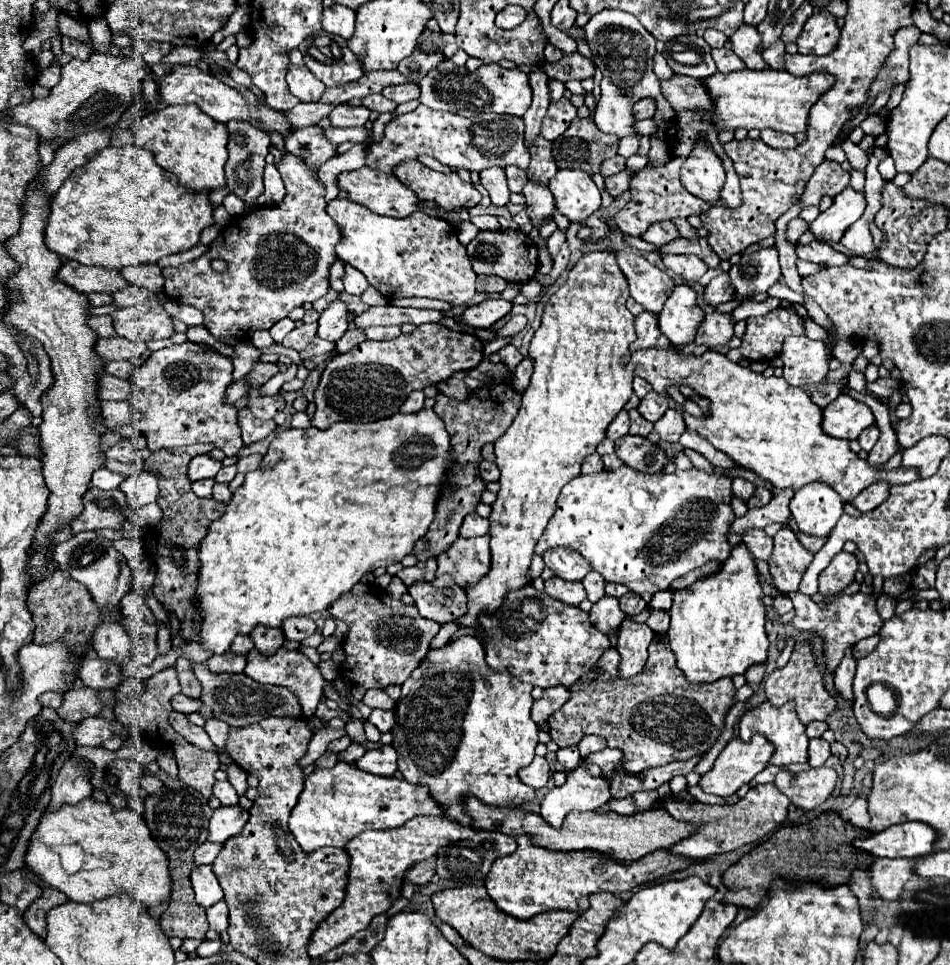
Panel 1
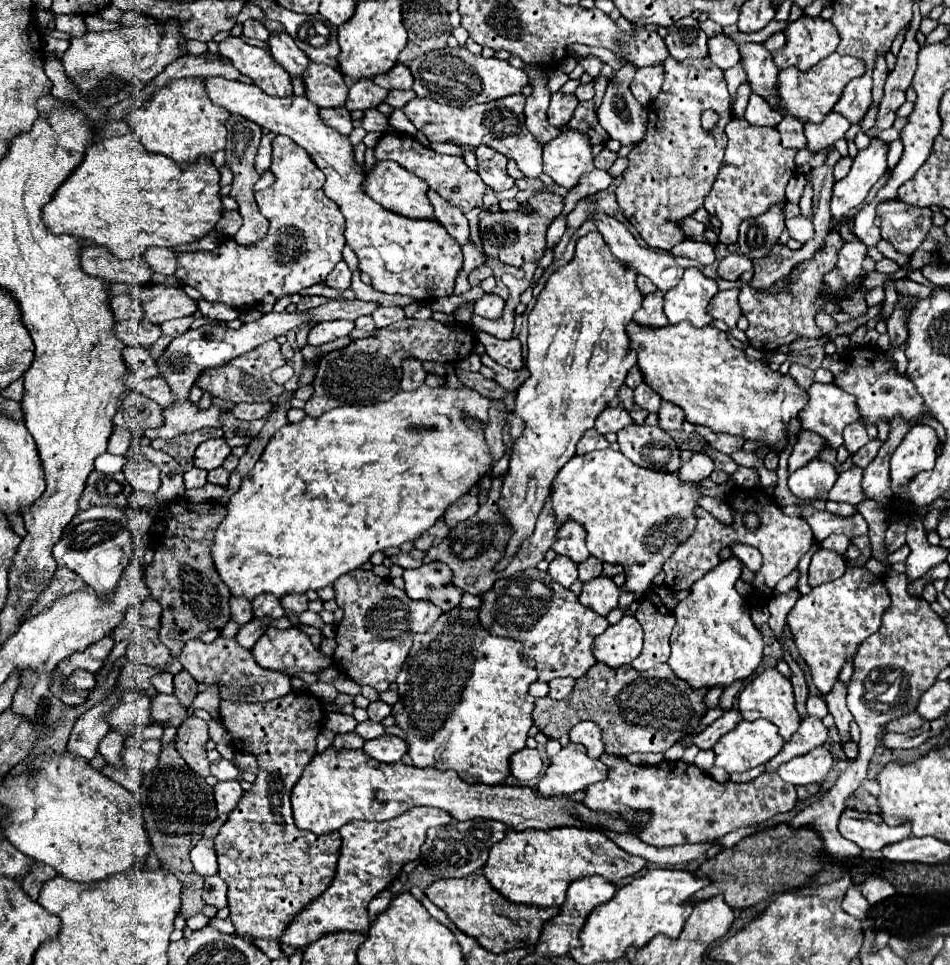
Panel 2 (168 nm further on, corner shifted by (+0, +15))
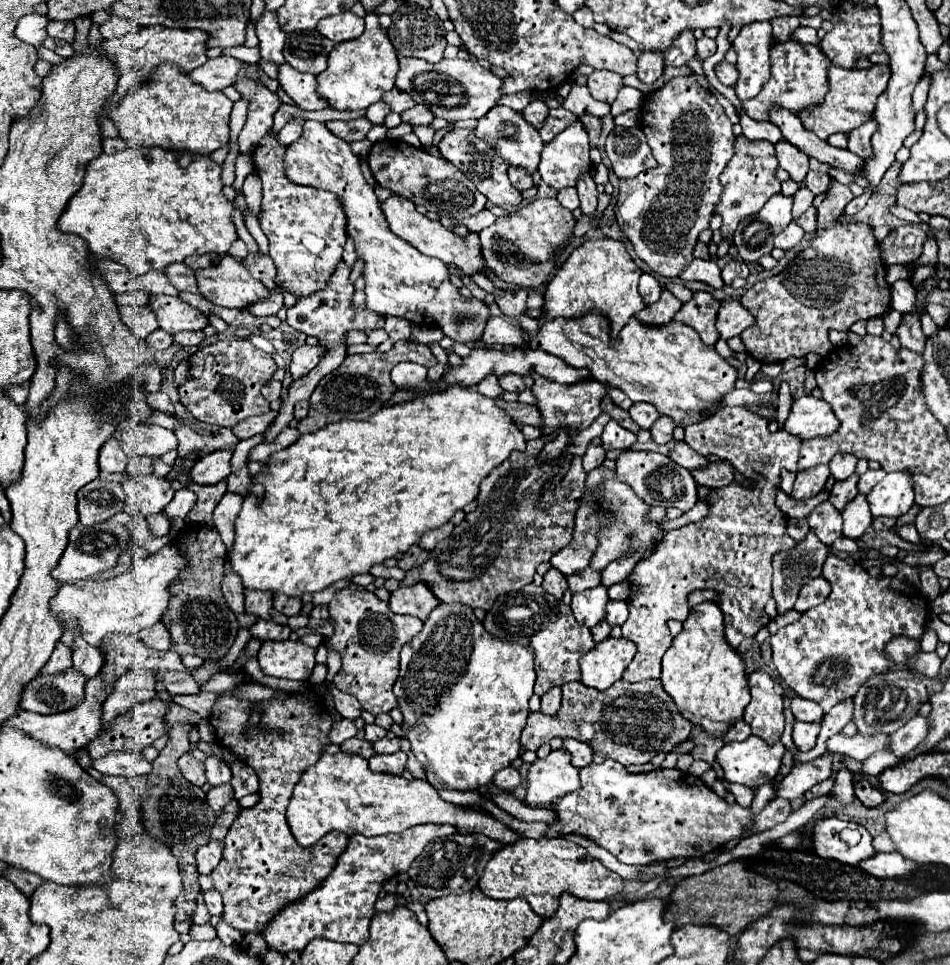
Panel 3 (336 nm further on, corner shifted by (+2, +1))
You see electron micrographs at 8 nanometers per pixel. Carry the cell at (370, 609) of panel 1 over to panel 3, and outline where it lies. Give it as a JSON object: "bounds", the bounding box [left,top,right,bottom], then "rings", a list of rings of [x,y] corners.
{"bounds":[326,584,422,716],"rings":[[[348,584],[334,594],[330,600],[330,618],[334,622],[334,634],[326,640],[326,644],[342,658],[342,670],[334,676],[334,686],[340,692],[358,698],[362,708],[374,716],[398,708],[392,686],[398,678],[400,648],[410,642],[418,630],[422,630],[422,620],[396,616],[386,602],[356,584]]]}

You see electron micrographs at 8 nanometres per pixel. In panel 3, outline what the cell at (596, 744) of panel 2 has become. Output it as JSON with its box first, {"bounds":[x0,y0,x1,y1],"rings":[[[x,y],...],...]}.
{"bounds":[564,738,592,768],"rings":[[[566,738],[564,740],[564,748],[570,752],[572,764],[576,768],[584,768],[584,766],[588,766],[592,762],[592,752],[588,750],[588,746],[584,742],[578,742],[574,738]]]}

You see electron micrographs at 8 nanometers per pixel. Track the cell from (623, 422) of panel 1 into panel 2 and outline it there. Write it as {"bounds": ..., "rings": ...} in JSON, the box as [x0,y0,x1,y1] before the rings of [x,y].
{"bounds":[596,406,632,434],"rings":[[[616,406],[616,408],[606,408],[606,410],[596,418],[596,430],[598,430],[600,434],[618,432],[618,430],[630,426],[630,424],[632,424],[630,414],[628,414],[624,408],[620,408],[620,406]]]}

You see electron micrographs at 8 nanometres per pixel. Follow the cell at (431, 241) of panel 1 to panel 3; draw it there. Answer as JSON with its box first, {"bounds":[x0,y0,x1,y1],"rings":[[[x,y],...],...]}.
{"bounds":[284,122,490,342],"rings":[[[304,122],[304,134],[300,140],[296,140],[294,144],[288,146],[286,154],[284,154],[284,174],[286,178],[290,178],[290,182],[294,184],[302,184],[302,186],[312,186],[312,188],[322,188],[322,190],[330,190],[336,196],[340,196],[342,206],[346,210],[346,218],[348,218],[348,234],[354,238],[356,244],[356,252],[360,258],[364,258],[364,278],[366,278],[366,306],[382,316],[398,316],[398,318],[406,318],[414,324],[424,324],[424,322],[432,322],[436,328],[442,330],[444,336],[452,338],[454,342],[478,342],[482,338],[484,326],[490,318],[488,306],[484,306],[484,302],[470,298],[466,300],[458,288],[450,282],[448,278],[448,268],[442,260],[432,258],[432,256],[424,256],[422,252],[418,252],[412,244],[408,244],[406,240],[398,238],[390,228],[388,222],[380,210],[380,202],[374,194],[374,188],[364,180],[362,172],[360,172],[360,160],[358,156],[352,152],[350,144],[342,142],[338,136],[334,136],[326,124],[322,122]]]}

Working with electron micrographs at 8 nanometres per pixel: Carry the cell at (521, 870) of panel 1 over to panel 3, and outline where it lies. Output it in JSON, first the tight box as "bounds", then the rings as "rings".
{"bounds":[478,838,624,918],"rings":[[[518,838],[516,842],[506,844],[494,854],[494,858],[488,860],[478,886],[486,896],[496,900],[512,900],[522,896],[536,914],[548,918],[558,910],[558,898],[562,892],[570,892],[584,900],[608,900],[624,888],[624,880],[604,868],[598,860],[590,858],[584,848],[566,838]]]}

